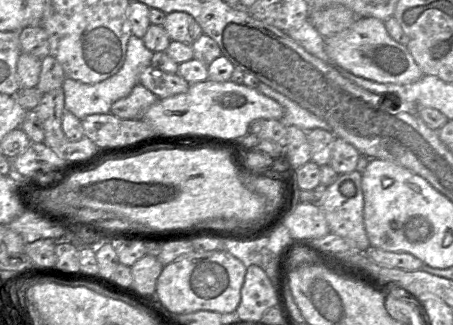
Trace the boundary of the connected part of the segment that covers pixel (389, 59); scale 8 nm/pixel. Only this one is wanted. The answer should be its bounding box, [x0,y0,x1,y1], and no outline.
[325,18,424,85]

